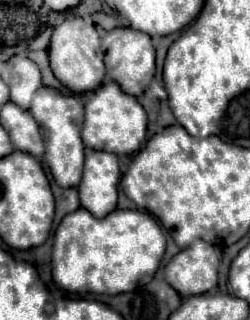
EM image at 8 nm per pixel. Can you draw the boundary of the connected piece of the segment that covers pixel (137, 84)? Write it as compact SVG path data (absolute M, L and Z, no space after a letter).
M126 27L126 29L108 31L102 37L102 43L106 47L106 55L104 55L106 75L112 81L118 81L118 85L122 85L124 93L140 97L144 93L144 89L150 85L154 71L156 71L156 67L154 67L154 47L152 47L150 37L142 31L134 31L130 27Z

